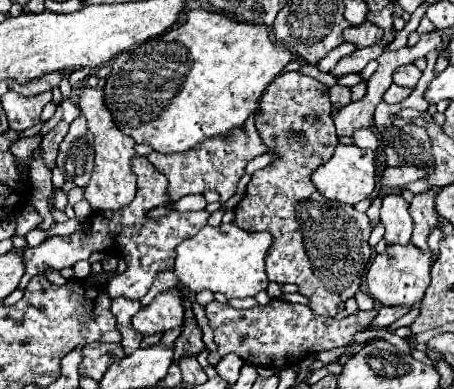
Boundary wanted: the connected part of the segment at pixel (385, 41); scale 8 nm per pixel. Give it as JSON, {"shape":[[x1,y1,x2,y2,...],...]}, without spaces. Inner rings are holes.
{"shape":[[396,30,386,32,380,44,370,46,370,48,360,48,360,50,356,50,352,56,342,58,342,60,338,62,338,66,336,66,330,74,338,78,338,76,344,76,344,74,350,74,350,72,362,72,364,66,366,66,370,60,376,60,394,38,396,38]]}

